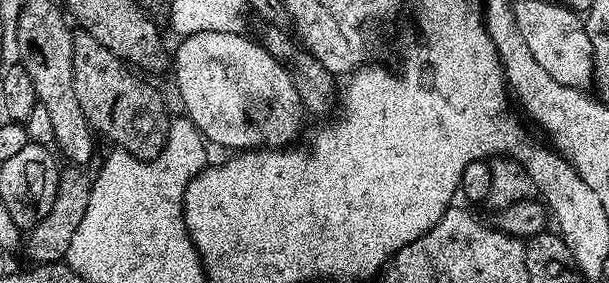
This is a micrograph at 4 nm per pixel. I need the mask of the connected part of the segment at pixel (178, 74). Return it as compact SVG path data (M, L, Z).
M202 30L186 35L173 50L175 86L186 117L212 147L224 146L227 152L290 147L305 119L297 88L290 72L256 39L245 35Z

